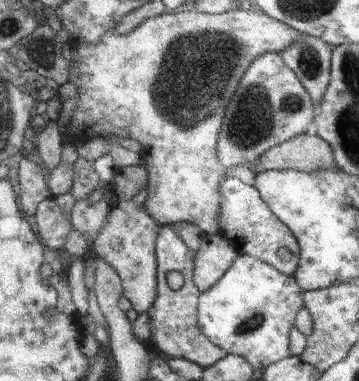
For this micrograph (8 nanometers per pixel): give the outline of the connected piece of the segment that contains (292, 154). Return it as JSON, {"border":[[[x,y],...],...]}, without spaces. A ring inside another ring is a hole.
{"border":[[[296,135],[279,146],[272,147],[259,158],[263,170],[298,169],[315,171],[317,167],[337,169],[330,145],[317,135]]]}

